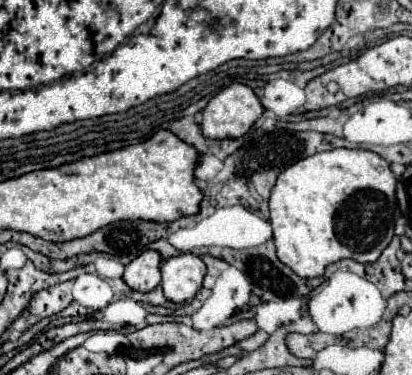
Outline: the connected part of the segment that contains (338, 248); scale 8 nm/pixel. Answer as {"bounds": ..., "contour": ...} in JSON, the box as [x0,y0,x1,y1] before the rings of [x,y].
{"bounds":[270,149,396,279],"contour":[[[330,149],[304,157],[278,175],[270,195],[270,223],[278,259],[306,279],[324,275],[330,263],[346,257],[358,263],[374,263],[394,237],[396,211],[396,177],[378,153],[366,149]]]}

